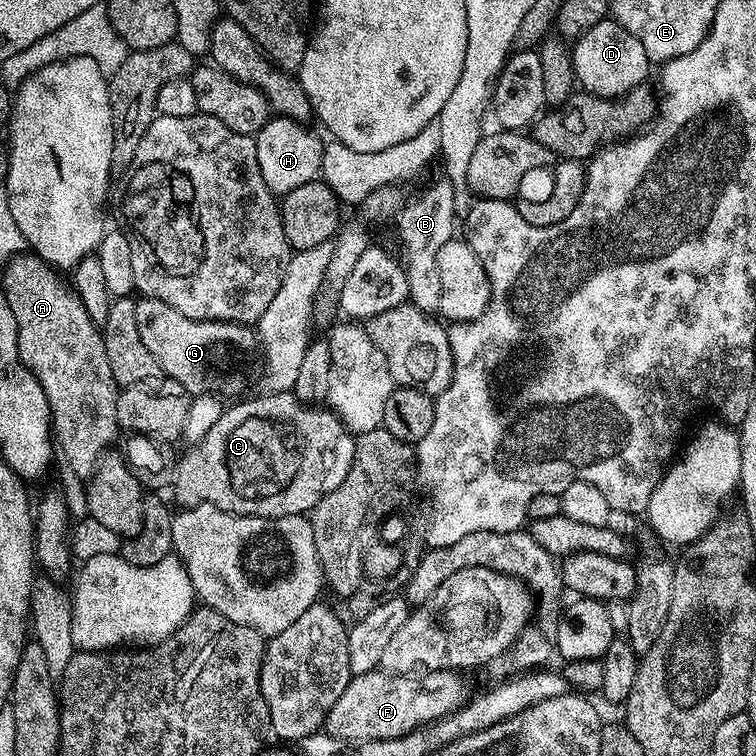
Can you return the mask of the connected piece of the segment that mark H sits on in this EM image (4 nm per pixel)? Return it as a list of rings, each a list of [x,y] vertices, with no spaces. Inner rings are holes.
[[[270,118],[266,126],[262,126],[262,130],[254,137],[262,178],[277,197],[282,198],[290,190],[298,190],[298,186],[306,186],[306,182],[321,175],[325,141],[319,140],[314,133],[307,132],[304,127],[299,120]]]

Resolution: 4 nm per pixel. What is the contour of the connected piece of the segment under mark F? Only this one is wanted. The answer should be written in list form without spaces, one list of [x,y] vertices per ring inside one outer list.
[[[381,669],[353,676],[338,702],[331,707],[323,731],[337,741],[376,741],[402,737],[456,711],[467,701],[466,686],[457,671],[429,669],[420,674],[391,673]]]

